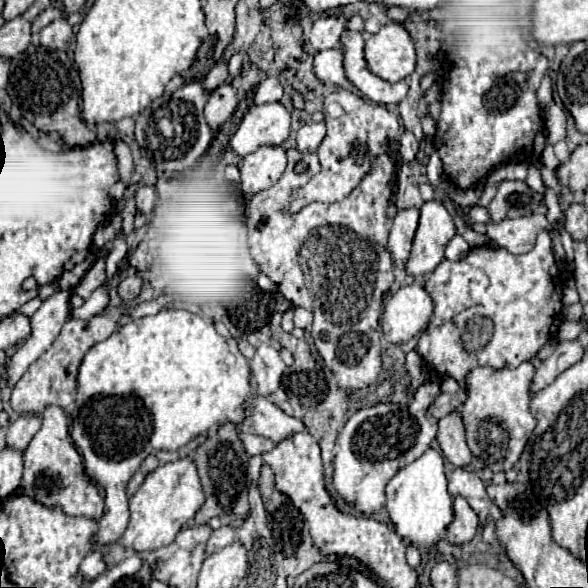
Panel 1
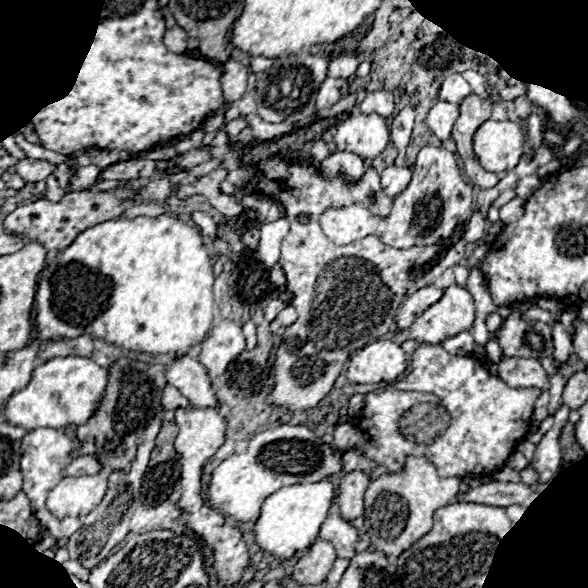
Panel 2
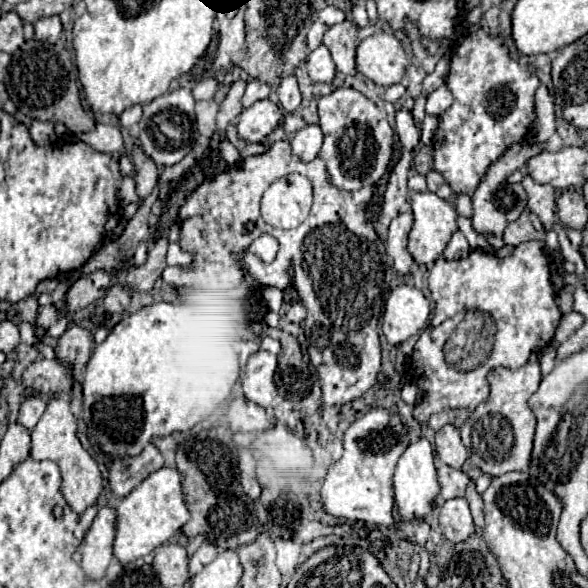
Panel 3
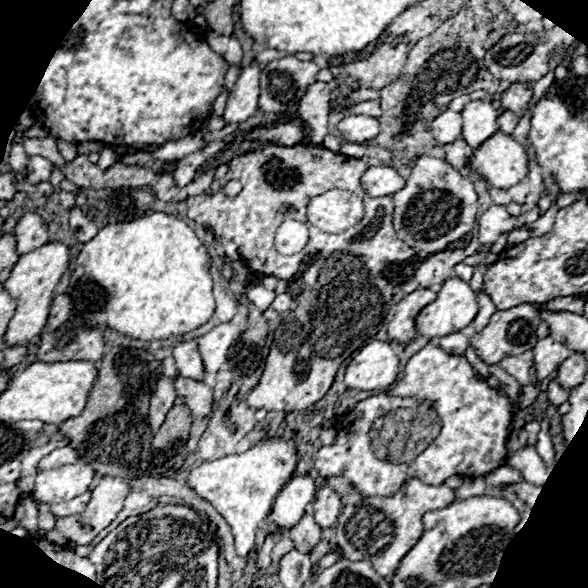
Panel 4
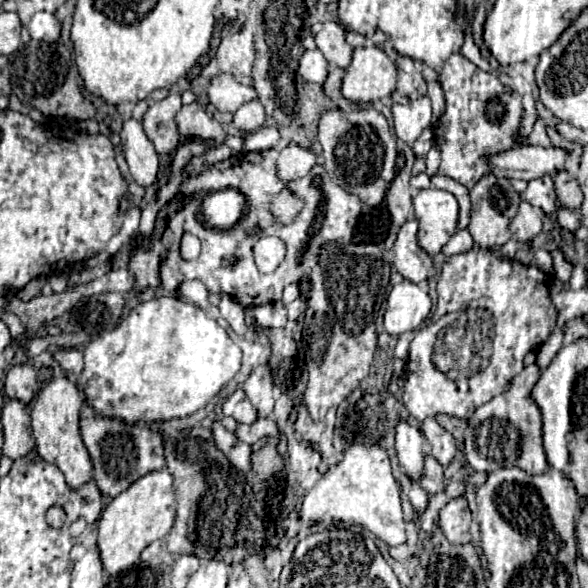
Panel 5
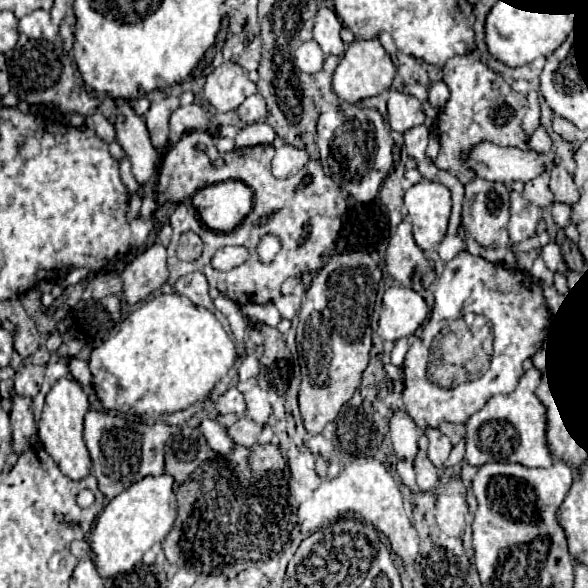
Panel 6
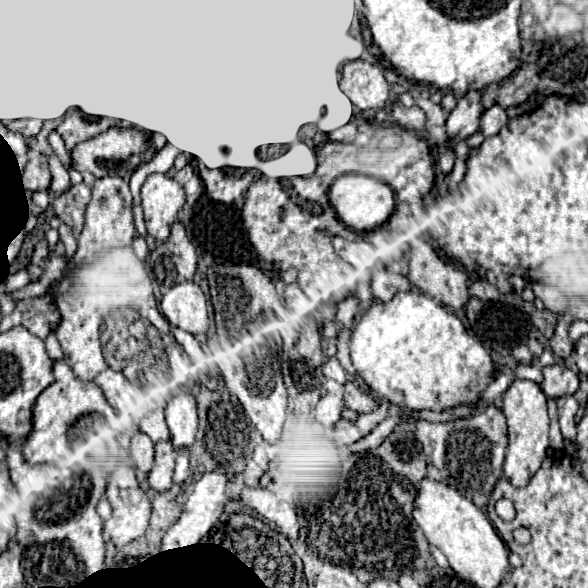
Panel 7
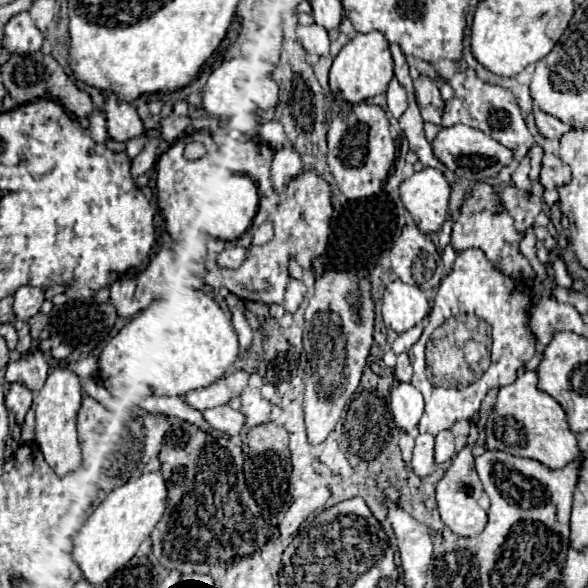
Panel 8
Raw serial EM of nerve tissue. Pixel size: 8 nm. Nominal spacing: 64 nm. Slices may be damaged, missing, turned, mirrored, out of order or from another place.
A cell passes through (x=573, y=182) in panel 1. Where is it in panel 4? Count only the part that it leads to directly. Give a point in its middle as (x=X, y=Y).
(x=573, y=331)

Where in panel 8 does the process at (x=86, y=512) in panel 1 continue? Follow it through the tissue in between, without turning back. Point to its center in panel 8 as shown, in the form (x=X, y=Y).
(x=56, y=408)

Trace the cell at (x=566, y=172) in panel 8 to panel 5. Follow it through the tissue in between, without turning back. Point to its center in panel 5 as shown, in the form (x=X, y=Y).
(x=569, y=191)

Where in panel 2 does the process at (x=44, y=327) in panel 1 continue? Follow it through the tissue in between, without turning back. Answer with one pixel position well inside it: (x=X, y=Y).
(x=83, y=176)

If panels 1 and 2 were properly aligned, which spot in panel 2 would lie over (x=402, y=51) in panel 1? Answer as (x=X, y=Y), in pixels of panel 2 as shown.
(x=514, y=149)

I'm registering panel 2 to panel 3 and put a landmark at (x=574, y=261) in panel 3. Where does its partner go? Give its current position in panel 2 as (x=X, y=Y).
(x=548, y=428)

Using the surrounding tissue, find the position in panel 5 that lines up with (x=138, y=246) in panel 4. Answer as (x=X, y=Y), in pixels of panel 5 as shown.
(x=134, y=344)

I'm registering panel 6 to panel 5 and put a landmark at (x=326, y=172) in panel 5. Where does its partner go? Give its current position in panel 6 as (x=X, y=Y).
(x=322, y=165)

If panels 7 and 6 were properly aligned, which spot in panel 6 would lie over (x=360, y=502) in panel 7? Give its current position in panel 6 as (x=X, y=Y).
(x=226, y=505)

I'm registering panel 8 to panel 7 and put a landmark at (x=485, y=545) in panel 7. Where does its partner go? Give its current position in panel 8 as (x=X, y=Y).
(x=102, y=532)

